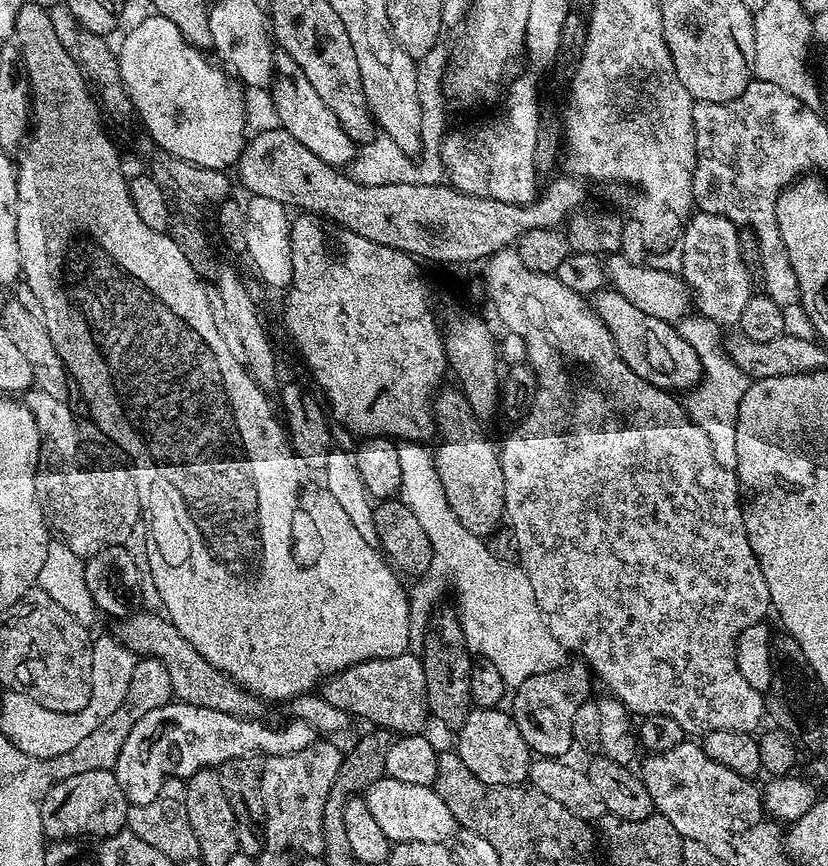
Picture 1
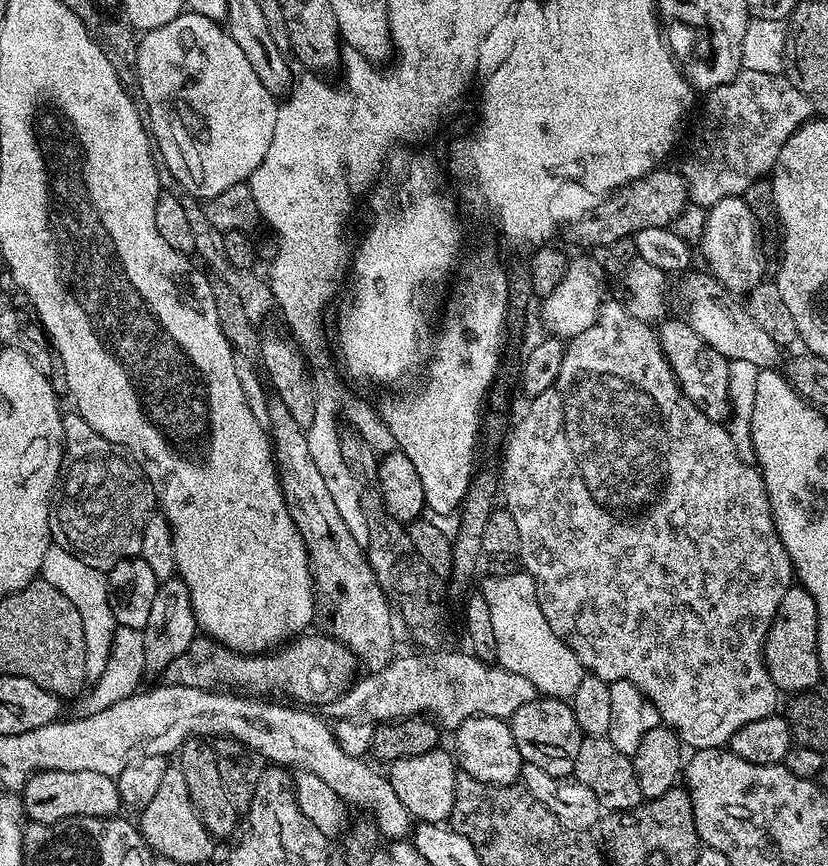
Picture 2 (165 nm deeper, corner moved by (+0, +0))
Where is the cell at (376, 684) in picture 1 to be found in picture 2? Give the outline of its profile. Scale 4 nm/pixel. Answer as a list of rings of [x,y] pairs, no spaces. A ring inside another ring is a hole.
[[[198,634],[190,642],[190,646],[182,654],[178,654],[178,658],[174,658],[174,662],[170,662],[170,666],[162,674],[163,679],[169,684],[177,684],[178,686],[190,686],[191,688],[206,688],[209,690],[219,689],[221,686],[229,686],[238,690],[247,690],[252,694],[266,694],[262,692],[285,692],[289,696],[287,699],[292,702],[299,702],[304,706],[323,706],[332,700],[336,700],[339,696],[343,696],[354,683],[352,675],[358,668],[356,656],[344,644],[339,644],[329,635],[324,636],[308,636],[301,635],[299,638],[293,639],[291,642],[285,643],[279,650],[265,652],[263,654],[245,654],[243,652],[235,652],[229,648],[223,648],[217,640],[211,636]]]

